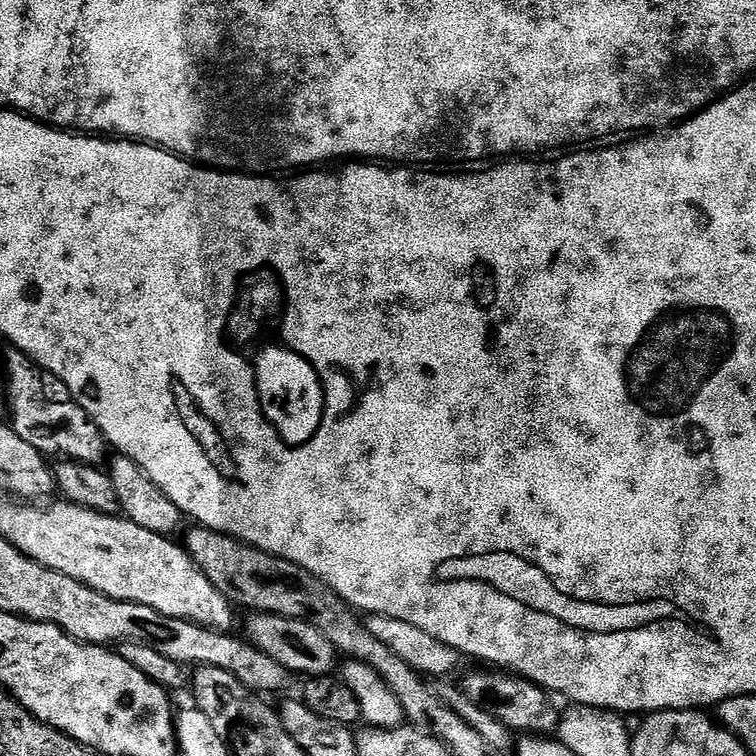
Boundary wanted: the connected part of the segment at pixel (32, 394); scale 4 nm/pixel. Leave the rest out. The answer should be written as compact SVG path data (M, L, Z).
M12 350L12 353L8 356L8 361L4 364L4 376L8 379L8 408L12 411L10 426L18 434L18 438L30 442L30 446L34 446L34 450L44 453L45 457L48 458L56 456L55 458L74 460L77 464L92 464L95 466L101 463L100 459L104 456L106 441L103 434L98 430L98 426L77 406L75 400L71 398L56 400L59 396L62 396L57 381L46 378L45 373L35 360L31 360L19 350Z

